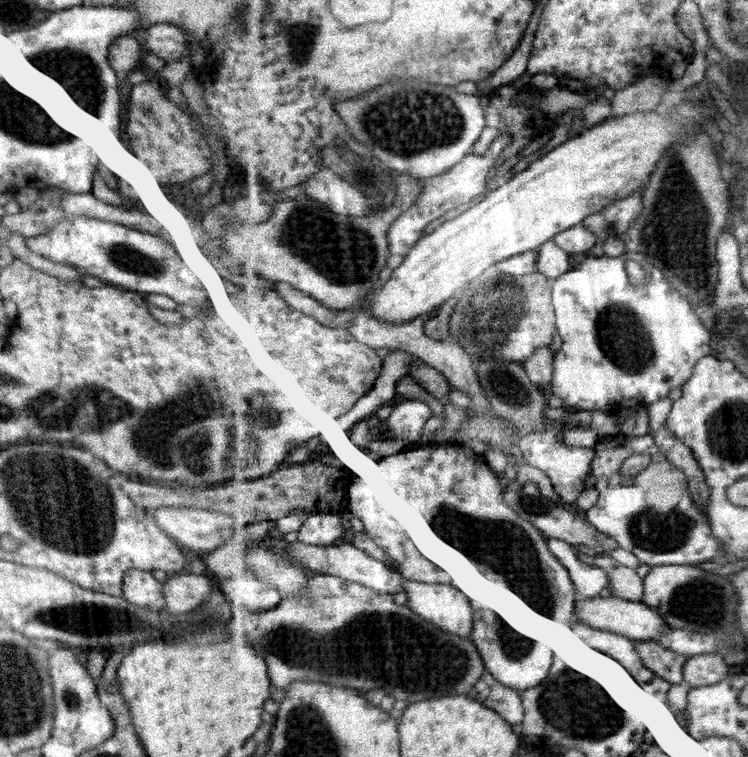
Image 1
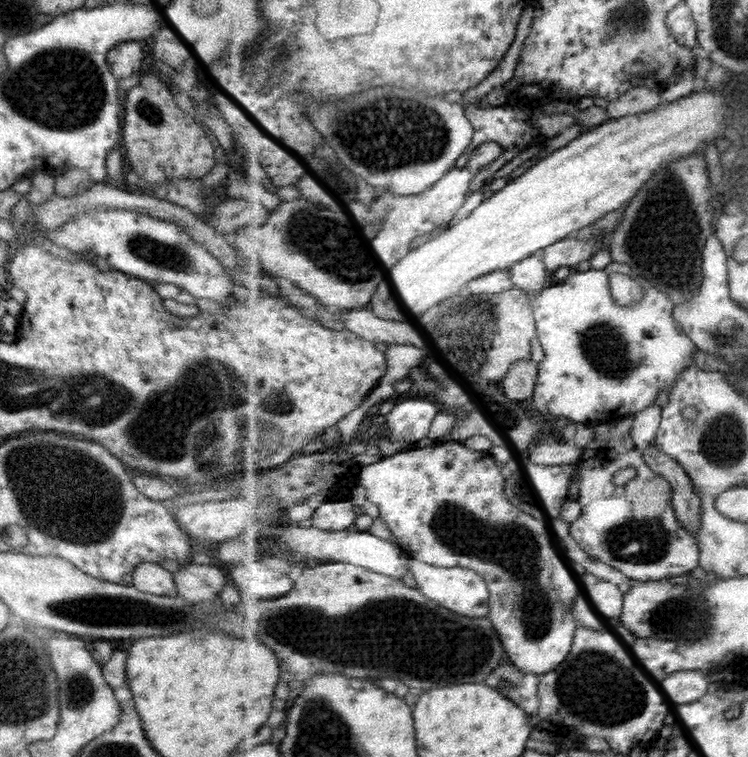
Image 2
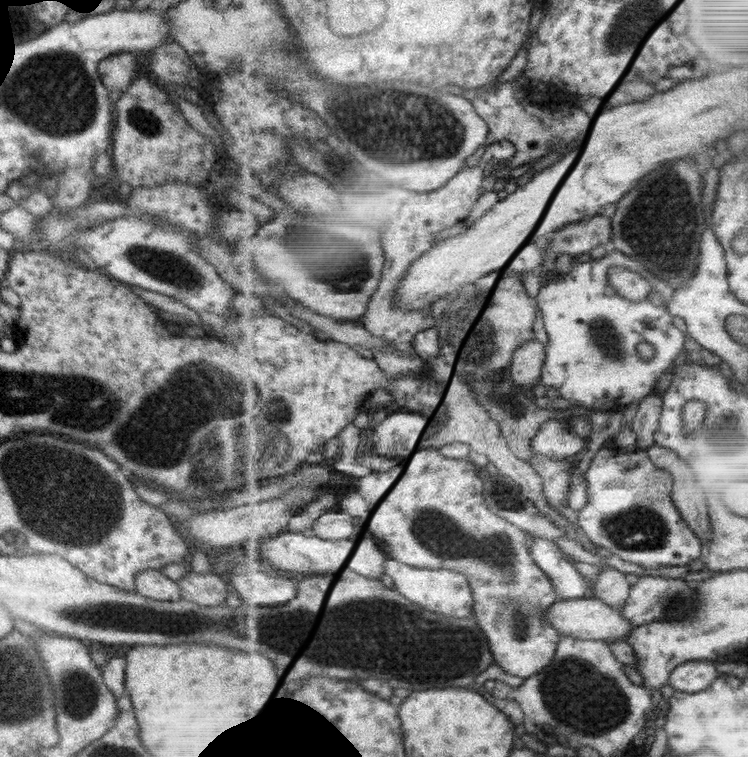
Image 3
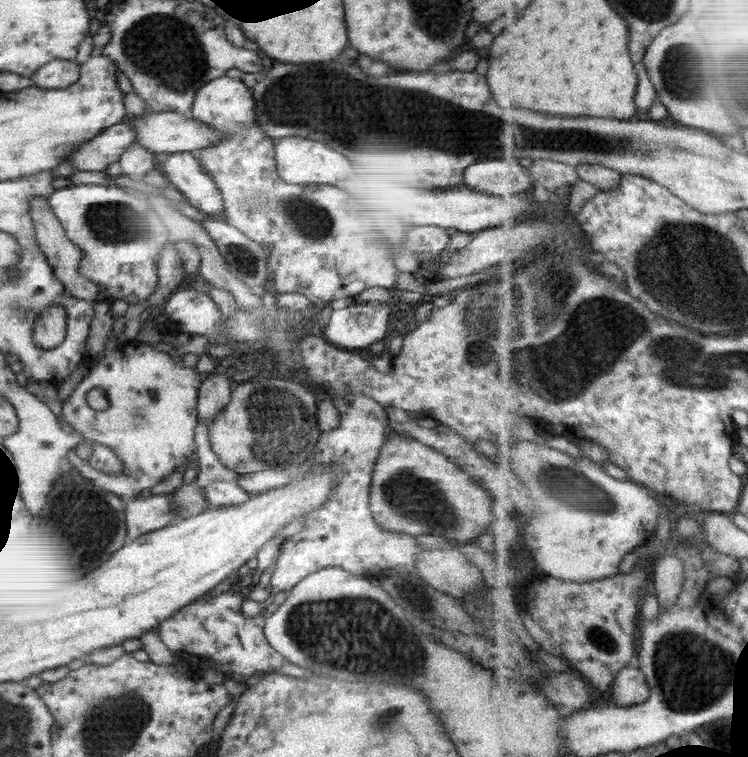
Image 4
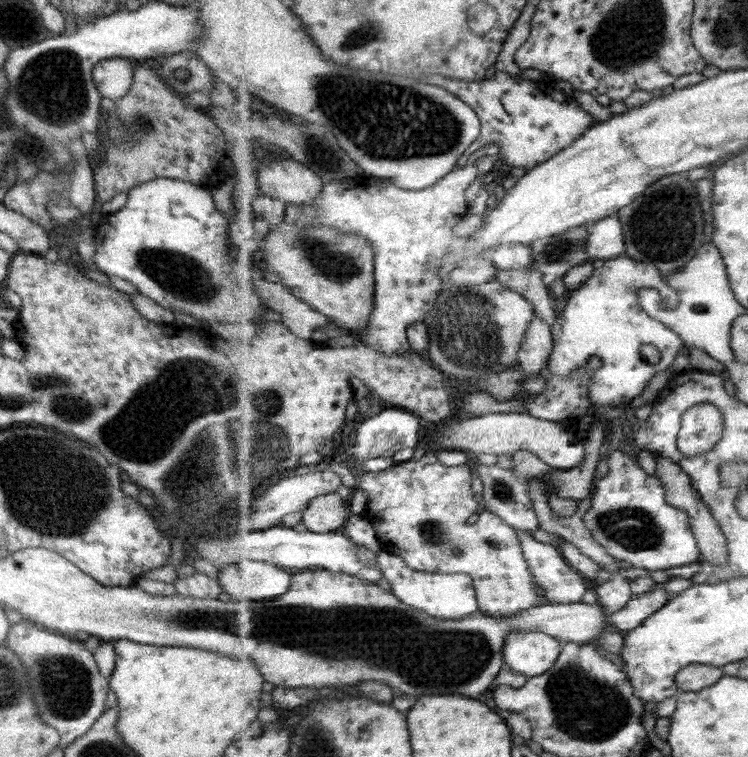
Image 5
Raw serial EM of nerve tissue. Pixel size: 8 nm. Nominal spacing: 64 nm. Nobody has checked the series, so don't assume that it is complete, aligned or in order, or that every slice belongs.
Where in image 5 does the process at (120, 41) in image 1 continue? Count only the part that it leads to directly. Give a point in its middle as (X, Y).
(113, 77)

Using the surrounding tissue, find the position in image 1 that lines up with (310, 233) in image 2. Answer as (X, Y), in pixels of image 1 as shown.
(308, 234)

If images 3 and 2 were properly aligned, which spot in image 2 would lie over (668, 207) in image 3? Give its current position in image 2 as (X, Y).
(670, 215)

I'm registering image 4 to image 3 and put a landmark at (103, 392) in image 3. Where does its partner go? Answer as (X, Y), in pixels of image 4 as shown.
(649, 371)

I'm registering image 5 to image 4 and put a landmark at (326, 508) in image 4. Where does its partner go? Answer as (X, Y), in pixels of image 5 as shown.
(420, 248)

